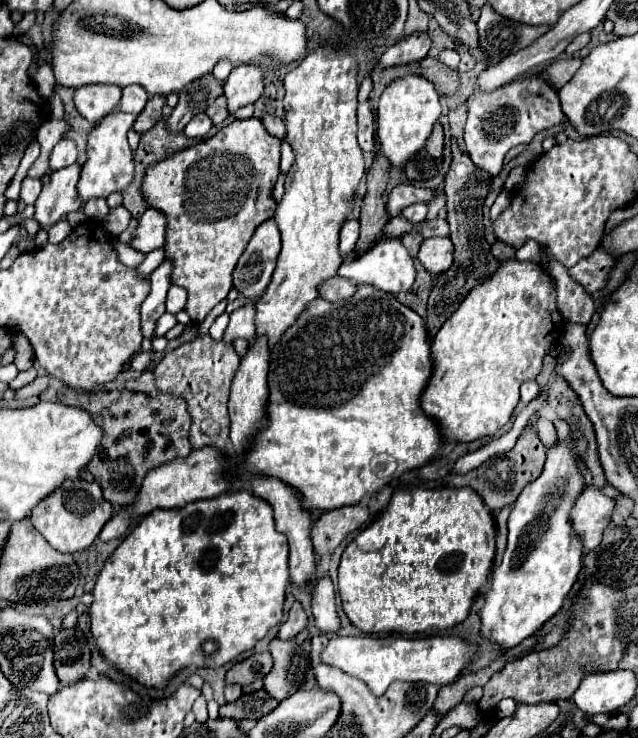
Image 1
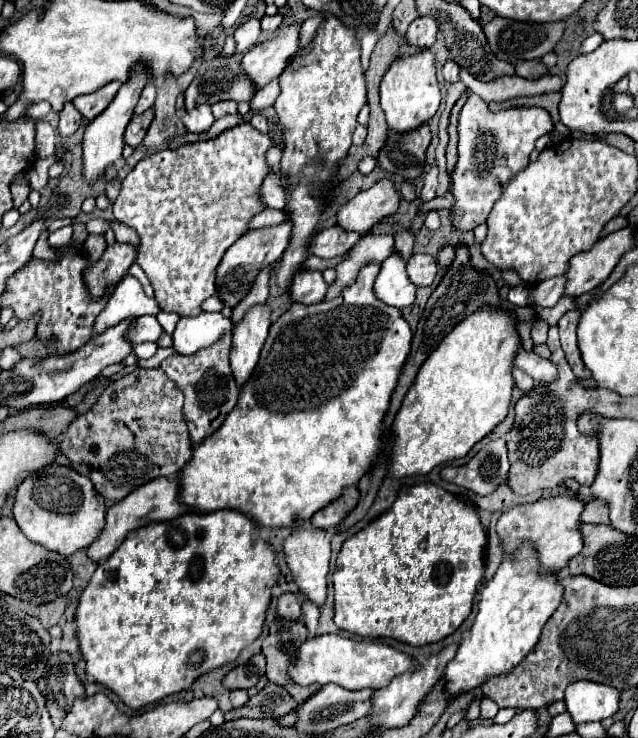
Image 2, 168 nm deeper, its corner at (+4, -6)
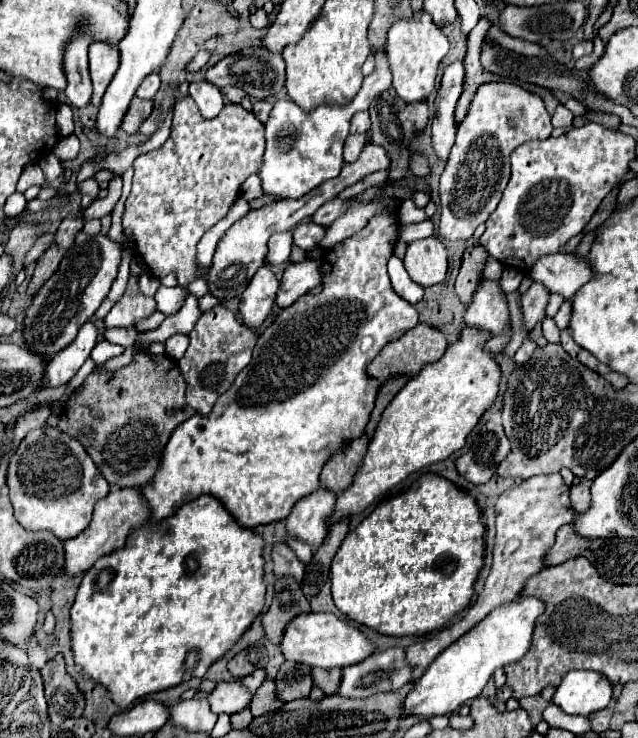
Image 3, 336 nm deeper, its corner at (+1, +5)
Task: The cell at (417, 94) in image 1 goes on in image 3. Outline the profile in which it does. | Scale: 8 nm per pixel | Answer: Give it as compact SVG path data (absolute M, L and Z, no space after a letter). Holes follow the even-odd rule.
M416 11L412 17L398 19L388 31L388 57L392 69L392 87L404 101L424 101L434 89L434 79L440 61L448 53L448 39L426 11Z

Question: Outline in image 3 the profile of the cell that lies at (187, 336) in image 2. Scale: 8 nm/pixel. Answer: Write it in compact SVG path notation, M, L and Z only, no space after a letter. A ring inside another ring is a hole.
M188 295L184 305L182 305L182 309L176 315L168 315L158 329L140 333L138 339L136 339L136 347L138 349L148 349L152 343L164 343L174 333L190 333L190 329L194 329L194 325L196 325L200 315L202 313L198 309L196 297Z

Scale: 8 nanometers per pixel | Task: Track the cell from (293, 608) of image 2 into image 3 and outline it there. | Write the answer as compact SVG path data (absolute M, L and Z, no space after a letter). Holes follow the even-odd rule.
M284 541L272 545L272 561L274 561L274 575L276 577L294 575L296 581L302 579L304 563L296 557L296 553Z

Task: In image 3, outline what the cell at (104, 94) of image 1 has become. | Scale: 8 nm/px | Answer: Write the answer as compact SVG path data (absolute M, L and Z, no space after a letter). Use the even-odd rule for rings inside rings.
M94 41L90 45L90 79L94 85L92 105L100 107L102 95L110 85L114 73L118 69L118 49L104 41Z

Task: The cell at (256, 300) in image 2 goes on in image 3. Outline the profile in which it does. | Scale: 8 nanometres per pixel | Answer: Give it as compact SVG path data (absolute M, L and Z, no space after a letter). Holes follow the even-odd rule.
M292 231L286 233L274 233L268 241L268 265L286 265L292 249Z

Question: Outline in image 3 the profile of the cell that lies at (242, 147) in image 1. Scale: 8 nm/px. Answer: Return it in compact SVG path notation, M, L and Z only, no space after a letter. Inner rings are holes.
M182 95L176 101L170 139L162 147L144 153L134 161L132 191L126 199L122 217L124 231L132 237L138 257L142 257L146 269L154 277L160 279L176 271L180 287L186 287L196 279L196 245L200 237L234 205L246 177L258 171L264 149L262 129L264 125L250 111L242 109L242 105L236 103L226 103L216 119L204 119L190 95Z

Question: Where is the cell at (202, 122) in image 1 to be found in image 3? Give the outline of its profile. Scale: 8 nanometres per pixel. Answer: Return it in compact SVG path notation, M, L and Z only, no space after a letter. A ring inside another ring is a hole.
M208 81L190 83L190 97L196 101L202 117L206 117L206 119L214 119L224 107L222 91Z

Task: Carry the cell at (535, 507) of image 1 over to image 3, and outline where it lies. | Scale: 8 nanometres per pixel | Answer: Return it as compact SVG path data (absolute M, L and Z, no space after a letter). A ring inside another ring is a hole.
M524 597L490 611L490 615L470 629L470 633L464 633L464 637L446 647L438 661L434 661L420 679L412 681L412 689L402 703L402 717L432 719L438 715L450 715L462 703L478 697L496 669L526 655L534 633L534 621L542 609L542 601L536 597Z

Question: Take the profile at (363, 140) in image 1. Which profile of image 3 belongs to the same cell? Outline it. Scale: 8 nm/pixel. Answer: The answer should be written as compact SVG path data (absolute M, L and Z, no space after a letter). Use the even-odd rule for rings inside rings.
M360 111L352 117L352 127L350 127L350 133L364 133L366 129L370 127L370 117L368 117L368 111Z

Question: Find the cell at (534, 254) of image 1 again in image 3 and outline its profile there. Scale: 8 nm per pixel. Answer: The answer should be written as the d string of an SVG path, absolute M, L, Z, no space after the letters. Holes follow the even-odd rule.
M510 293L508 297L512 297L512 301L510 301L510 320L514 335L506 349L504 349L504 353L506 353L506 357L513 357L516 351L520 348L524 337L528 335L528 332L524 329L522 323L522 311L520 311L518 303L514 303L514 301L518 301L520 293Z

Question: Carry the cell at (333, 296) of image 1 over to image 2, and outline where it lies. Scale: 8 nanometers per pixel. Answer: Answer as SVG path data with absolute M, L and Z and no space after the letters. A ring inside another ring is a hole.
M305 270L305 272L297 274L297 280L293 280L291 298L293 298L293 302L301 302L301 304L319 304L319 302L323 302L327 288L329 286L323 280L321 272Z

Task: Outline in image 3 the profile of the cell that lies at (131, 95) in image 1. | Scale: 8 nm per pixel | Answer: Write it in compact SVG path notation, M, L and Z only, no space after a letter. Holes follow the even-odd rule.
M152 73L152 75L148 75L148 77L138 85L136 97L140 97L140 99L152 99L152 97L156 95L158 87L160 87L160 77L158 77L156 73Z

